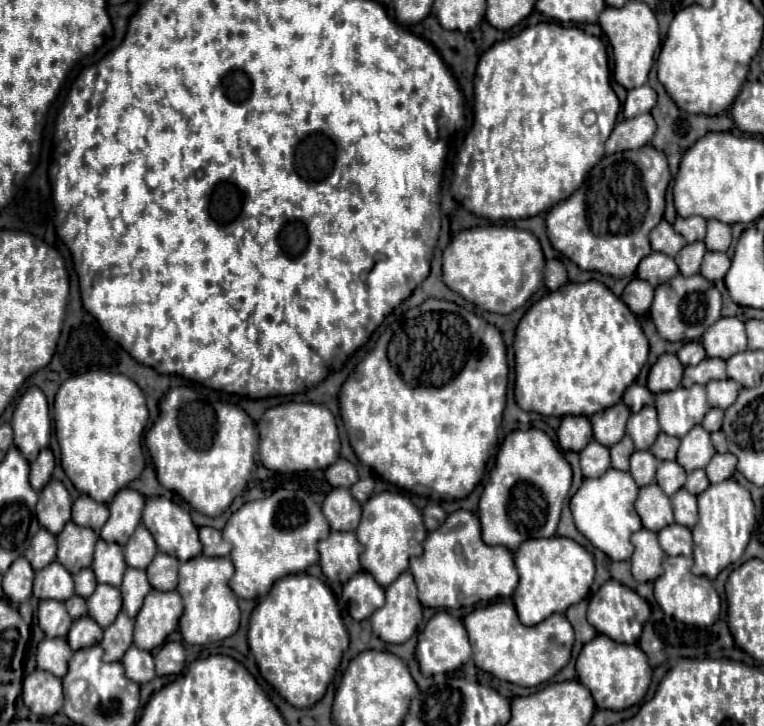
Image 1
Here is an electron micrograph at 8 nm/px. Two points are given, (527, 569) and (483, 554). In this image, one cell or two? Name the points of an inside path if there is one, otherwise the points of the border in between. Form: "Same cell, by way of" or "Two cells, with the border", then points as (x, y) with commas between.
Two cells, with the border (511, 598), (519, 583), (519, 575), (515, 566), (513, 552)

